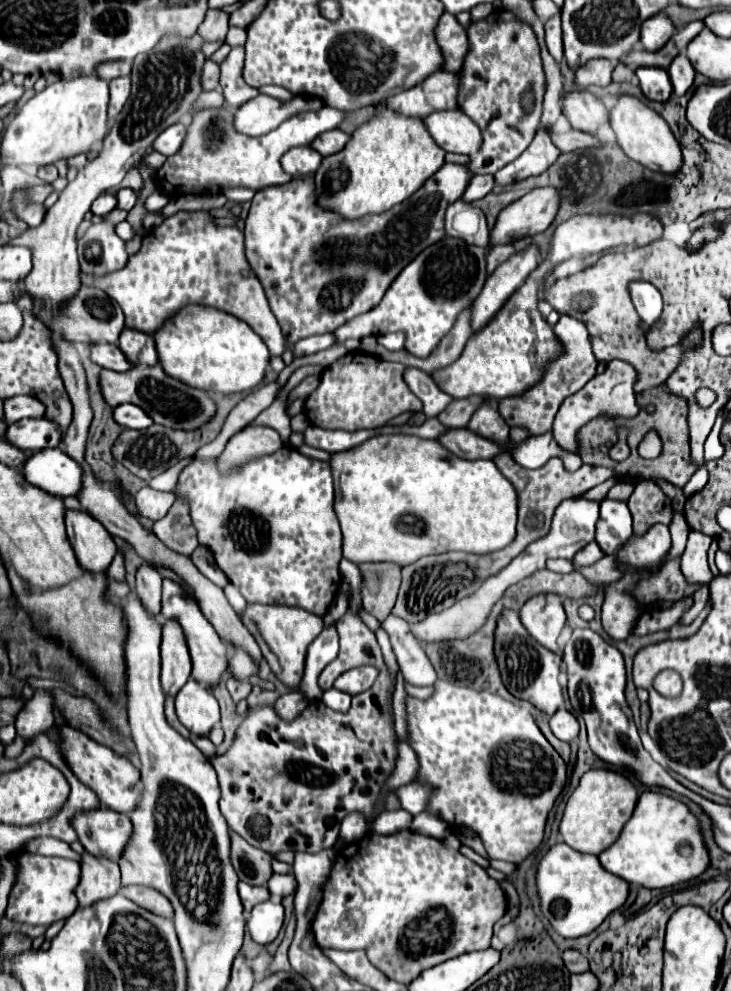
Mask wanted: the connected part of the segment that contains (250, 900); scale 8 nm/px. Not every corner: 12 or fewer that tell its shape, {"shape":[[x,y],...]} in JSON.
{"shape":[[240,883],[244,913],[250,915],[254,905],[270,899],[266,887]]}

